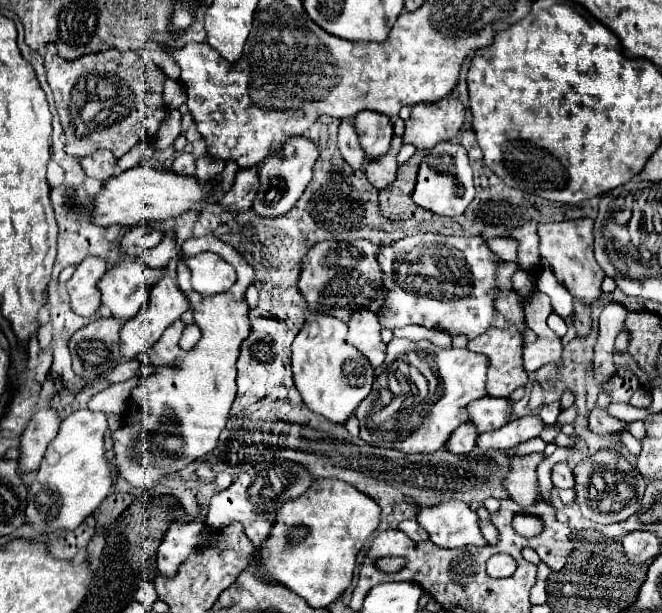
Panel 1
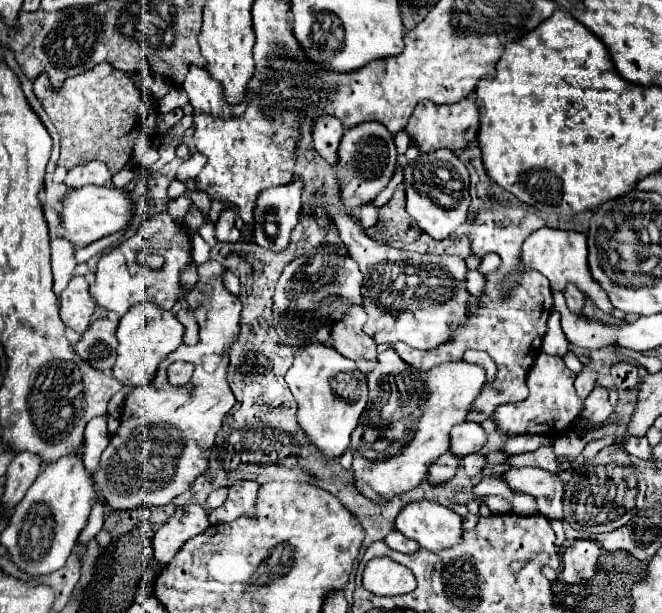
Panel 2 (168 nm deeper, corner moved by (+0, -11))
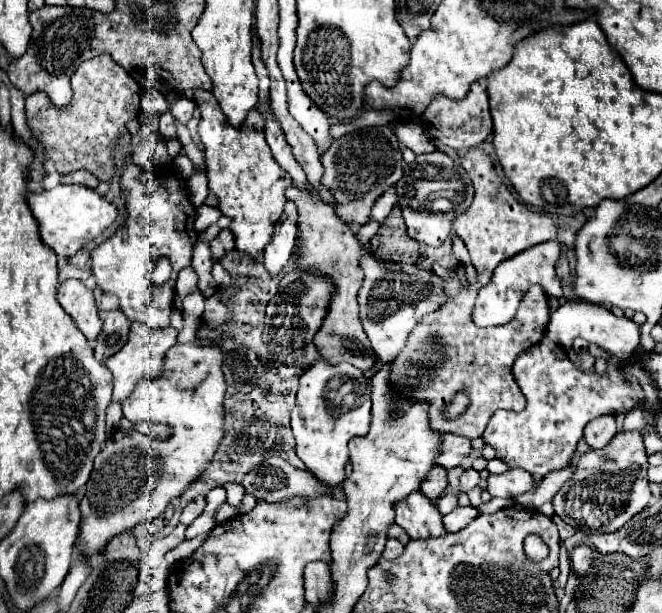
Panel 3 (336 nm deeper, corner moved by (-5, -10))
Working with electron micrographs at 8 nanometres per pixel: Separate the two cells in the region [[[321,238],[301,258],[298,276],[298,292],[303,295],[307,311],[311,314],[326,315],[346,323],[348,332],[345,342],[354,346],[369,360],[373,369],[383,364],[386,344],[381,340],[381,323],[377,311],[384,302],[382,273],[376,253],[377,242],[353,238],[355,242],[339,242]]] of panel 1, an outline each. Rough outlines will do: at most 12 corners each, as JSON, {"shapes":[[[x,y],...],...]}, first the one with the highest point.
{"shapes":[[[321,238],[301,258],[307,311],[347,323],[384,302],[377,242]],[[377,313],[350,316],[345,342],[363,353],[373,369],[385,360]]]}

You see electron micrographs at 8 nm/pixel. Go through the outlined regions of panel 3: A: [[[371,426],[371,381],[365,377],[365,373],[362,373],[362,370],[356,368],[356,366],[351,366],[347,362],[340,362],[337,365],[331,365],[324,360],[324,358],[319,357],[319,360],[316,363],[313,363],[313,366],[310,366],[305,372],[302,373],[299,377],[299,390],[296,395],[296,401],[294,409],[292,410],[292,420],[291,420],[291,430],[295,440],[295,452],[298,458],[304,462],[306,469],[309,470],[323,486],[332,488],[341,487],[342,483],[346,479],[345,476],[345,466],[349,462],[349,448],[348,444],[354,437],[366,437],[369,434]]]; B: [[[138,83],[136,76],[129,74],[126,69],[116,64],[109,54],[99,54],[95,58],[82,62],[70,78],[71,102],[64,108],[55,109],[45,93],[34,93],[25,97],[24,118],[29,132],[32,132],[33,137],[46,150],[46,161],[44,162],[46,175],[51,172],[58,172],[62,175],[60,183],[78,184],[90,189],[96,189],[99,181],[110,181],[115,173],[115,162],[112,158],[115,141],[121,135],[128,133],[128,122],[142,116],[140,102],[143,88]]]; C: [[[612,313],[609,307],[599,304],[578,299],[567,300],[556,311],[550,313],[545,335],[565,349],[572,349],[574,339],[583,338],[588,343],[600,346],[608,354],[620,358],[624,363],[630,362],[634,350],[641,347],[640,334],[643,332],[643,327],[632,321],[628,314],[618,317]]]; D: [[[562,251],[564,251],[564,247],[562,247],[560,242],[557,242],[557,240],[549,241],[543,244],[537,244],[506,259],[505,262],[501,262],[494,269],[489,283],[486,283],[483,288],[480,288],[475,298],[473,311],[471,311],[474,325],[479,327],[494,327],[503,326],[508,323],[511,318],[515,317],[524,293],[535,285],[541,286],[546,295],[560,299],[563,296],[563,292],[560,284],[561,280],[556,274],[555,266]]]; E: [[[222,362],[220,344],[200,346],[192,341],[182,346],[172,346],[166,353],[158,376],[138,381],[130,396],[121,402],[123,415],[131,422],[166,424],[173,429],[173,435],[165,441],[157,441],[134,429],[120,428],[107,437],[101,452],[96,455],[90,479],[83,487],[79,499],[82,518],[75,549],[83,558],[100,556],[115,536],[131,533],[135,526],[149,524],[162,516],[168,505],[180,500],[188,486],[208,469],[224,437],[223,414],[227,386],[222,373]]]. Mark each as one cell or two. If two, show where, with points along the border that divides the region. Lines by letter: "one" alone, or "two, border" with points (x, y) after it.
A: one
B: two, border (62, 175), (70, 171), (86, 169), (98, 181)
C: one
D: one
E: one

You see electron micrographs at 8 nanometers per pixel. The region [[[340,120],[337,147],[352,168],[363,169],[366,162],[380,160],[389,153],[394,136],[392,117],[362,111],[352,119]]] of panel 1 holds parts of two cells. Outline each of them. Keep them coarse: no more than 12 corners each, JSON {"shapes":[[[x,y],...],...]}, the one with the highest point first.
{"shapes":[[[362,111],[352,122],[366,162],[389,153],[392,117]],[[340,119],[337,147],[352,168],[366,160],[352,119]]]}

